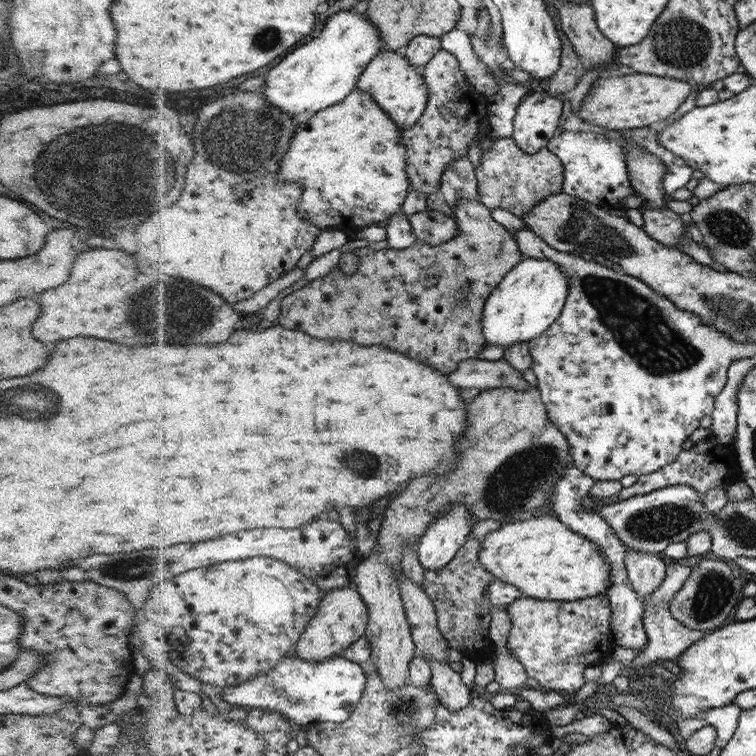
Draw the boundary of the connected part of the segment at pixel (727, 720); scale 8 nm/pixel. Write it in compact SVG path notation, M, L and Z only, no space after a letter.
M733 703L723 708L705 710L697 718L706 721L706 726L714 726L717 729L715 746L718 746L722 750L726 746L726 743L733 738L737 730L740 713L742 712L743 709Z

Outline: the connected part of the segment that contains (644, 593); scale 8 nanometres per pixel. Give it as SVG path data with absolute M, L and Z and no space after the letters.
M626 548L624 564L629 583L641 599L652 595L666 577L666 563L658 554Z

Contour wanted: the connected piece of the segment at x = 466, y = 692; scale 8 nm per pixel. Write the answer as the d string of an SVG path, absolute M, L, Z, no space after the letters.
M438 659L427 660L431 668L432 690L438 694L440 701L453 712L464 706L469 706L472 696L476 691L468 689L460 673L454 671L450 664Z

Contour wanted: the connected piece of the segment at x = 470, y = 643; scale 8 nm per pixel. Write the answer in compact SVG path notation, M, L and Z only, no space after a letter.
M468 539L462 549L456 553L450 564L442 569L425 569L423 589L431 597L438 615L438 627L452 648L456 648L466 657L478 660L493 660L494 647L488 636L490 624L490 601L487 597L488 586L495 581L495 575L484 569L479 553L483 542Z

